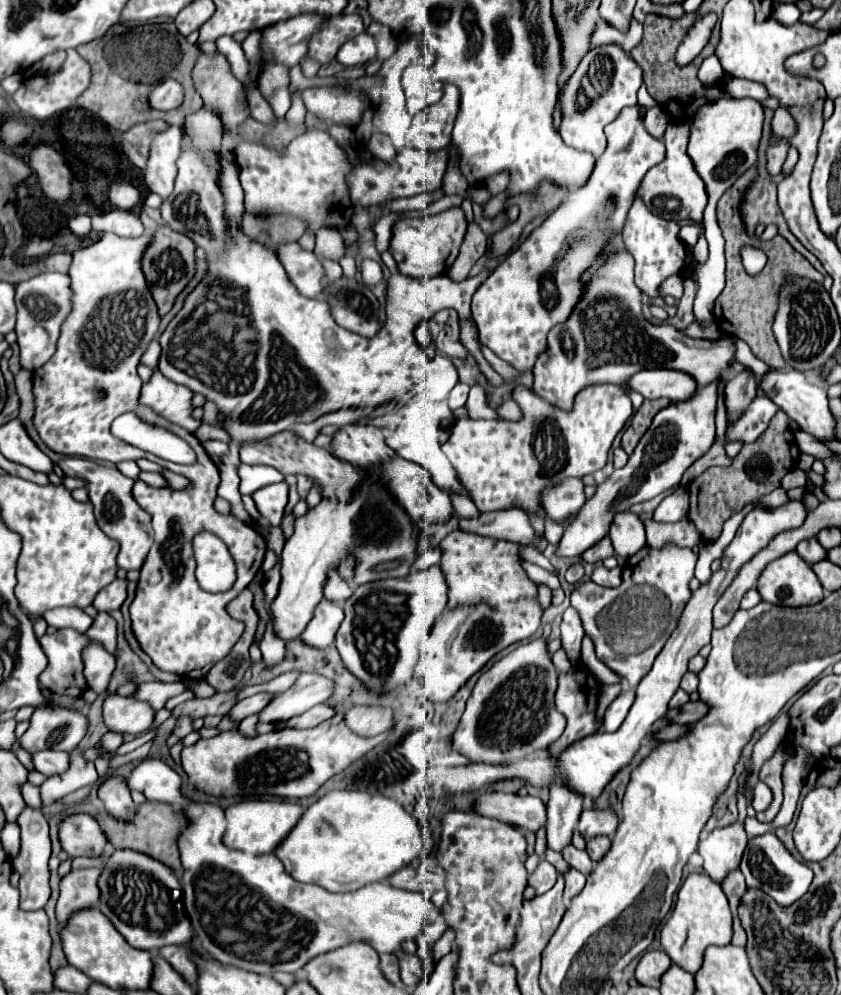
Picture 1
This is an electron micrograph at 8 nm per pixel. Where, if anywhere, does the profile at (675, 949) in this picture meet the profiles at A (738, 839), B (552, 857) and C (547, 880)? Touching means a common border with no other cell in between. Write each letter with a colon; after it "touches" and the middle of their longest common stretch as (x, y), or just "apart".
A: touches (711, 878)
B: apart
C: apart

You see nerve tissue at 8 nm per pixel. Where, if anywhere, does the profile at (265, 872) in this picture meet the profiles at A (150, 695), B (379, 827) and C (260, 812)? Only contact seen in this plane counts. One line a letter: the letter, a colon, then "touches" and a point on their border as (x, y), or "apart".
A: apart
B: touches (317, 884)
C: touches (237, 848)

